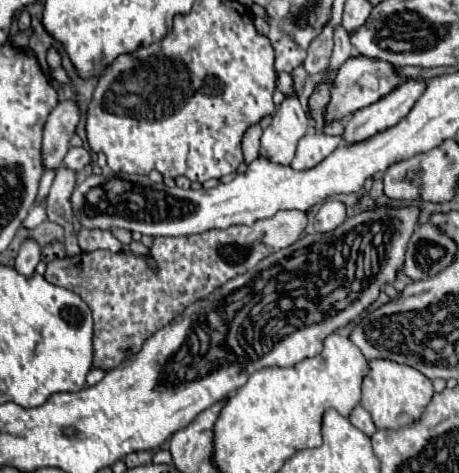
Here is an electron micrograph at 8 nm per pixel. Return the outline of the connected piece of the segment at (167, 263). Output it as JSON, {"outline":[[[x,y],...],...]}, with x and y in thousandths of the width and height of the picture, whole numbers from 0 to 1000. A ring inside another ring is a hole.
{"outline":[[[608,446],[586,463],[556,467],[547,480],[508,476],[407,501],[342,501],[329,522],[333,543],[346,552],[342,577],[320,564],[312,543],[294,543],[290,535],[203,531],[155,548],[142,543],[111,552],[98,590],[168,619],[194,645],[207,674],[203,772],[237,784],[272,763],[272,755],[303,746],[325,708],[368,687],[368,679],[390,670],[407,645],[447,632],[499,590],[551,569],[590,535],[651,510],[664,480],[664,446]]]}

